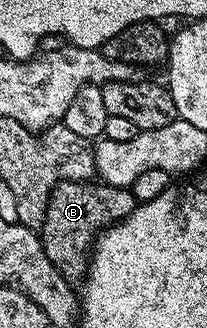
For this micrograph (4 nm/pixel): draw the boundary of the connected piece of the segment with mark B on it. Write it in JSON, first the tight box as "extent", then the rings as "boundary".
{"extent":[38,181,137,285],"boundary":[[[66,181],[52,191],[44,224],[38,229],[50,265],[76,285],[88,274],[88,260],[94,250],[94,240],[101,231],[120,223],[136,208],[137,199],[126,187],[111,187],[103,181]]]}

